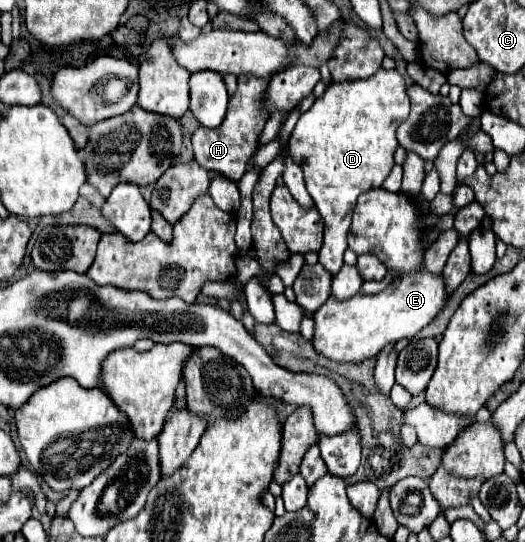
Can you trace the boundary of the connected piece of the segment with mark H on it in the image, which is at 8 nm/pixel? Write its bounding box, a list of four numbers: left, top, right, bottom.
[193,75,273,181]

